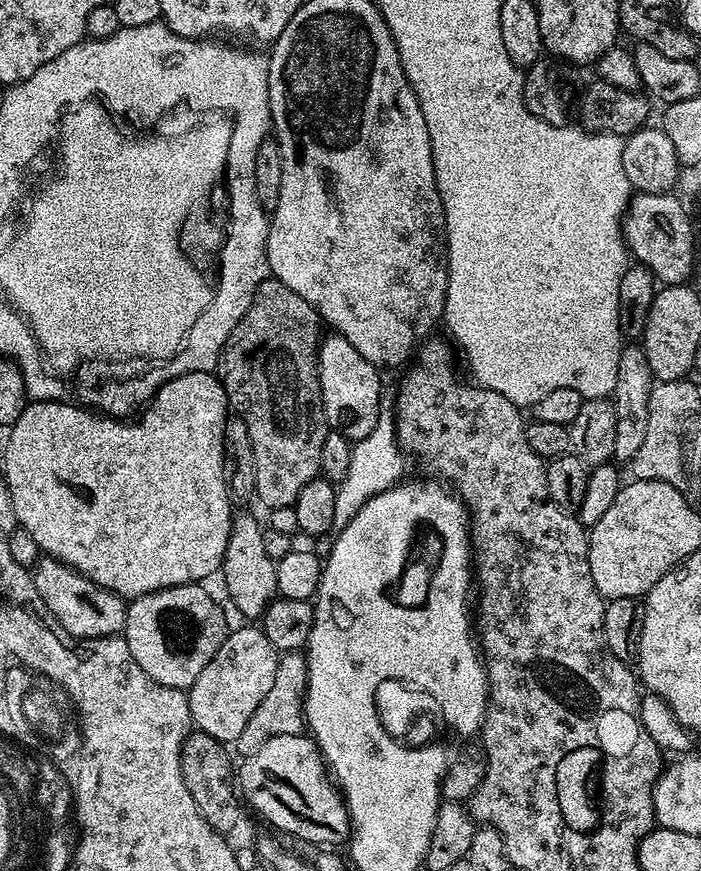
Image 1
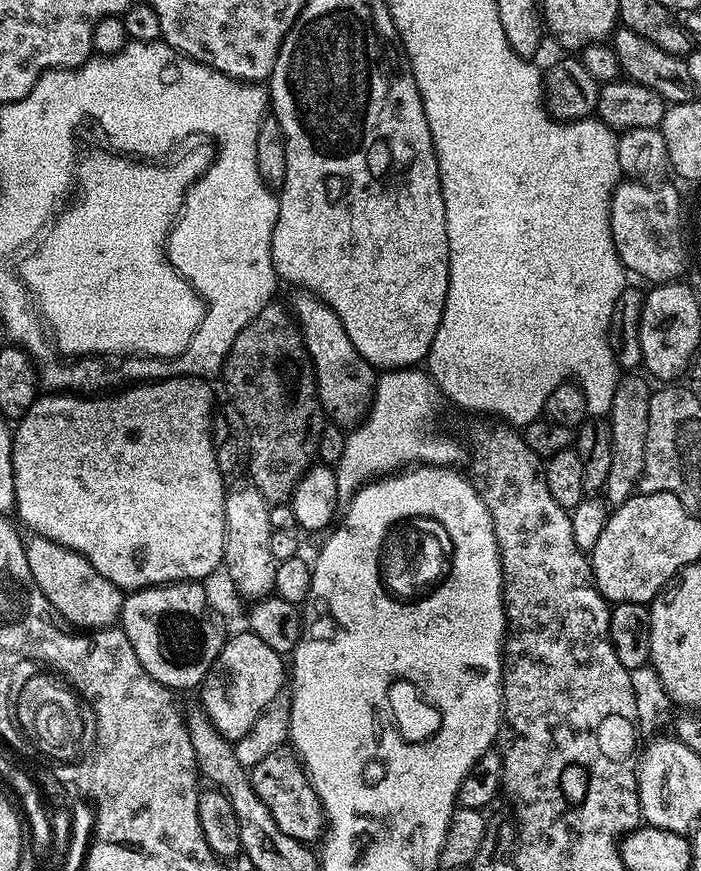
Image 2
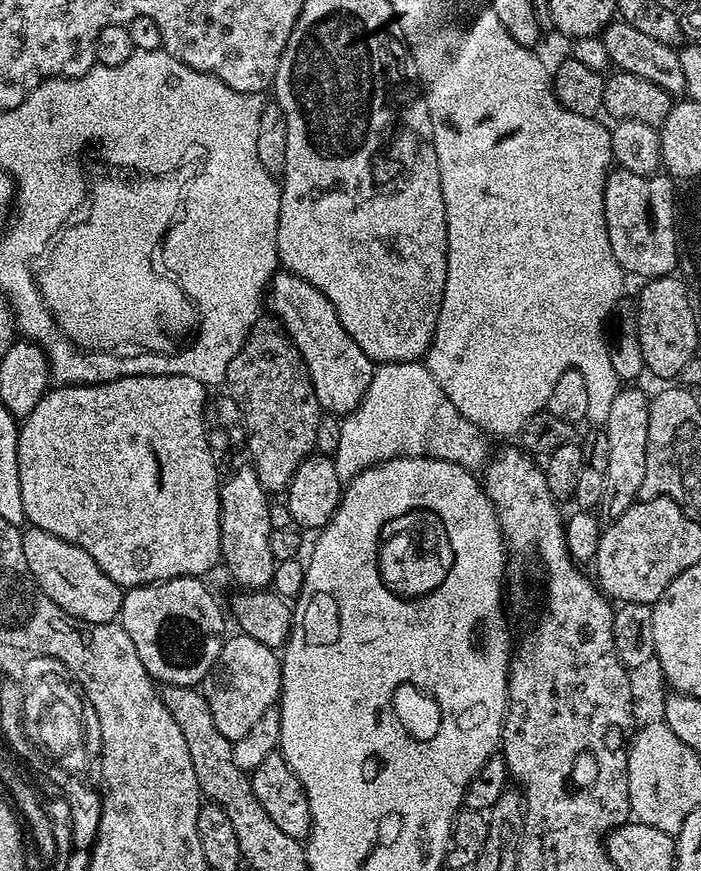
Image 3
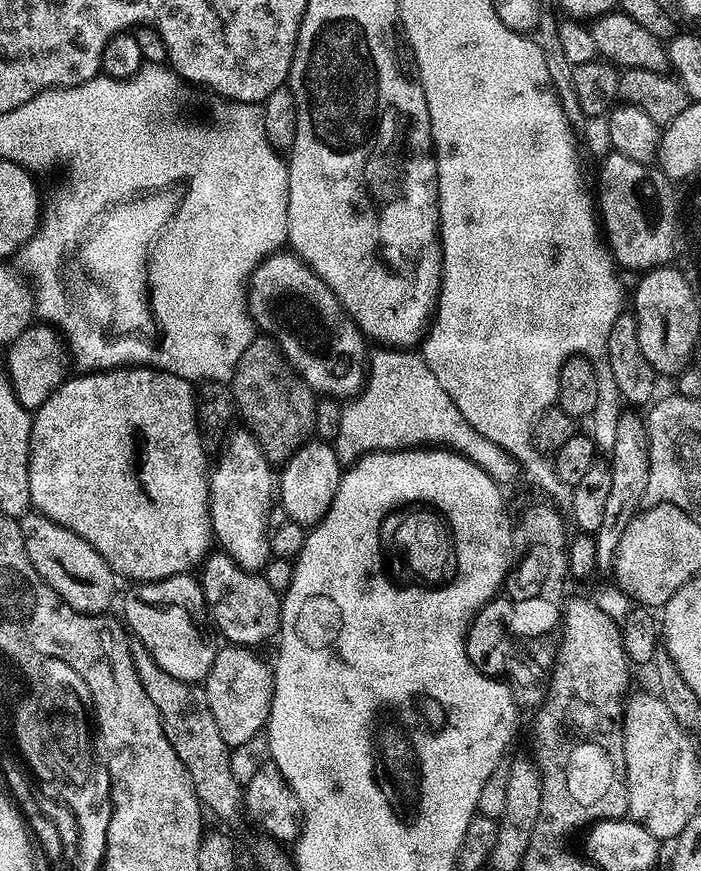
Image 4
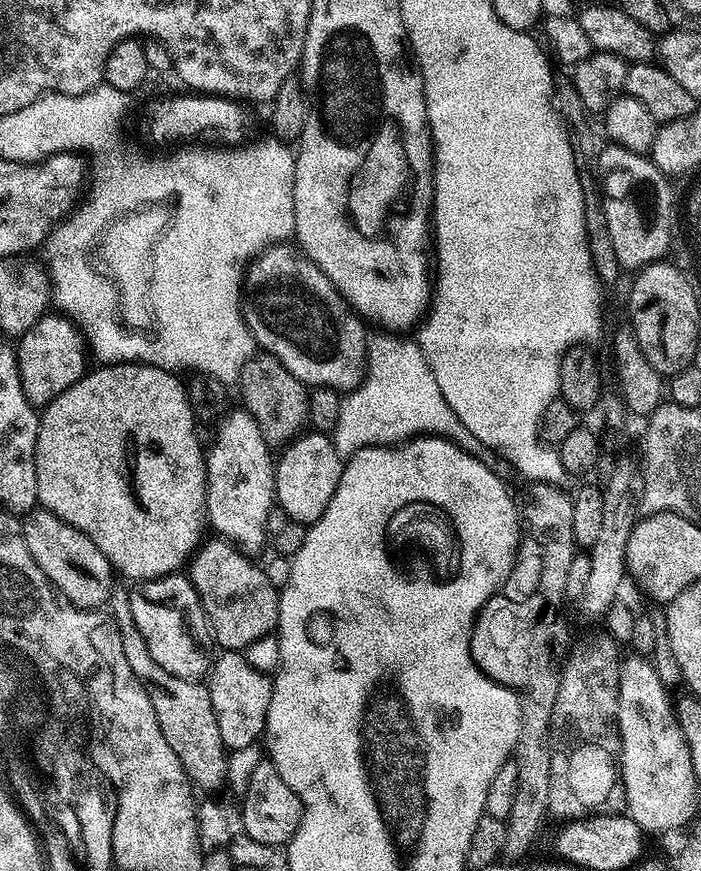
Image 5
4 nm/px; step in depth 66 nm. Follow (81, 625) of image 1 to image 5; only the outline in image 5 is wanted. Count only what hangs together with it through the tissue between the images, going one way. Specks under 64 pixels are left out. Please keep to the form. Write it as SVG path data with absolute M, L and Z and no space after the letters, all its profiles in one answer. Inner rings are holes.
M39 506L23 513L20 529L26 550L30 550L30 558L38 562L38 570L46 574L57 592L62 593L71 604L89 610L100 610L111 601L114 569L106 554L102 554L102 550L98 550L98 546L94 546L94 542L90 542L86 534L74 530L74 526L62 522L62 518Z

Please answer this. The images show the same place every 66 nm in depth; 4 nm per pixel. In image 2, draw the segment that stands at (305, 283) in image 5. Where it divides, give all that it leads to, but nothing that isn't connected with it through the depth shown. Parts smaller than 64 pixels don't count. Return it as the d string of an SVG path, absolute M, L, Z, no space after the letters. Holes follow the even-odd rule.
M311 294L301 297L296 308L294 307L294 314L304 333L308 355L312 358L312 369L316 372L316 389L324 415L339 428L355 429L363 424L364 417L372 406L372 394L378 379L377 369L373 368L366 358L362 358L362 354L358 354L354 342L350 342L346 334L346 326L342 326L333 308L327 308Z

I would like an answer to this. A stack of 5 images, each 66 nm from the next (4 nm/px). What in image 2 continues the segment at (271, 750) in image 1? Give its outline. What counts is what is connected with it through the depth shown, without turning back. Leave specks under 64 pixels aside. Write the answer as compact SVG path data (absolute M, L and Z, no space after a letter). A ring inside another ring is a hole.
M281 750L262 758L262 762L251 769L252 785L258 798L266 802L276 825L286 834L290 834L290 838L301 842L313 842L316 839L319 841L326 832L324 807L320 805L320 798L312 788L303 764L295 755L287 756L286 753L287 751Z

